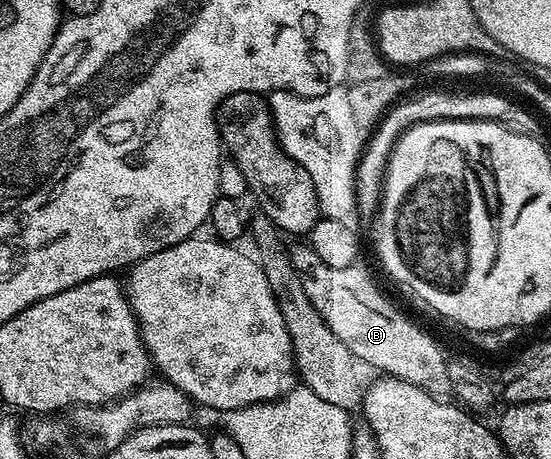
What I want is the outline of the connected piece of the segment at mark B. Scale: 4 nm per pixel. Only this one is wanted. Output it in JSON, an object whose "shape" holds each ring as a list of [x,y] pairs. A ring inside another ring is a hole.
{"shape":[[[311,245],[291,247],[291,260],[298,276],[301,277],[302,287],[306,290],[306,296],[313,304],[322,320],[329,326],[330,331],[338,336],[346,344],[346,348],[354,356],[361,357],[368,364],[383,372],[389,378],[397,378],[406,384],[414,384],[430,396],[444,400],[451,395],[450,380],[447,379],[449,359],[444,359],[440,346],[420,326],[415,326],[382,291],[376,287],[376,282],[364,270],[359,270],[359,265],[353,264],[346,268],[330,268],[318,256],[318,252],[312,250]]]}

